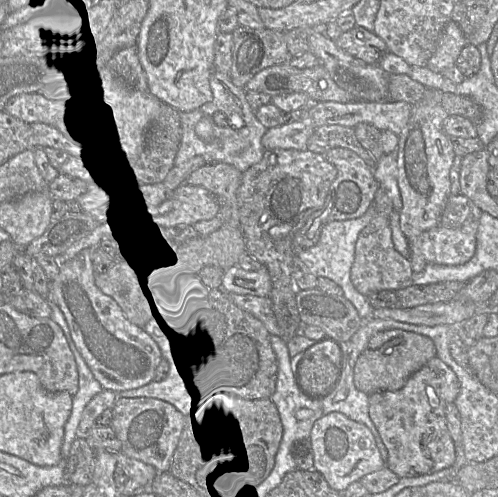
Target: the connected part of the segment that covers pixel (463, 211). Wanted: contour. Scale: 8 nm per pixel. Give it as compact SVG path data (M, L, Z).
M463 194L450 195L436 226L409 239L410 252L422 255L427 263L457 266L467 263L476 251L476 235L482 210Z

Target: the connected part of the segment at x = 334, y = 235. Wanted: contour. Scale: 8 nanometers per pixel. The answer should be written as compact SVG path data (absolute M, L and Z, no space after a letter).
M372 203L367 211L359 218L329 222L323 227L320 239L316 245L308 249L298 250L296 253L300 261L304 263L313 275L329 278L342 288L344 297L355 306L362 320L372 318L374 308L368 302L367 296L358 292L352 284L351 267L355 258L357 238L374 216L375 208Z

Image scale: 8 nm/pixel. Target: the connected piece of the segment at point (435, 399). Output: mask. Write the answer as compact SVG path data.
M433 357L397 391L369 395L369 416L388 451L386 467L399 478L432 474L451 467L456 460L445 409L460 392L454 371L440 358Z

